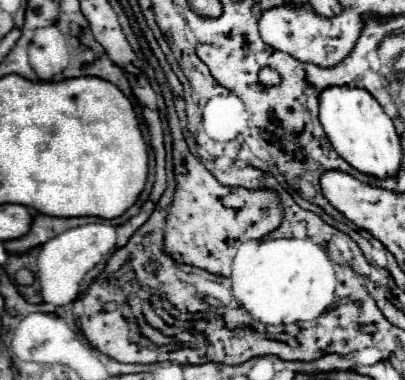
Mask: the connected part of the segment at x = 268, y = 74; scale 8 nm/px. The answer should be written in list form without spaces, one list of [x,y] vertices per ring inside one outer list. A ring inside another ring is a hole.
[[[265,67],[265,69],[261,69],[261,73],[259,73],[259,81],[261,81],[263,85],[279,85],[281,77],[279,77],[279,73],[273,71],[271,67]]]

